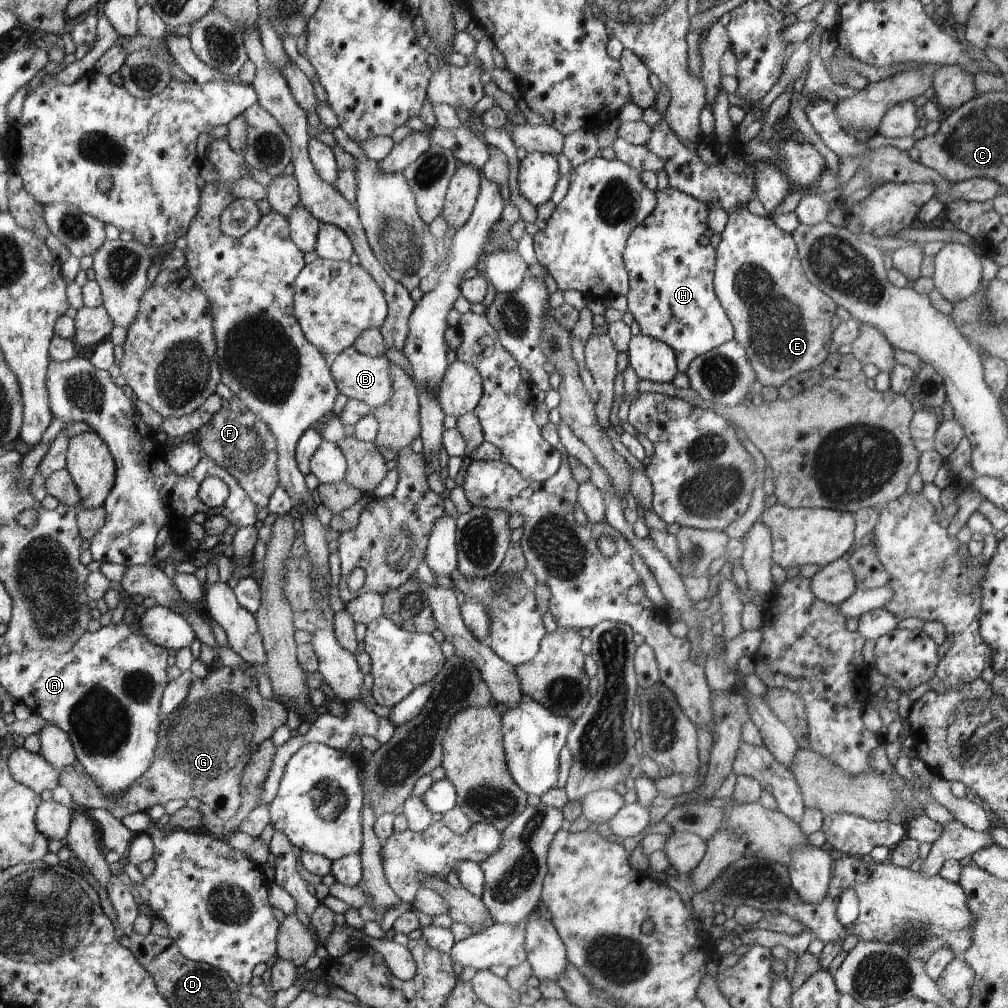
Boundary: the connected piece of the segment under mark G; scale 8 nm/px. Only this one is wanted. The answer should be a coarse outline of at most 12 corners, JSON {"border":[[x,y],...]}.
{"border":[[250,667],[195,677],[151,769],[119,798],[60,774],[122,821],[196,798],[224,821],[250,756],[289,713]]}

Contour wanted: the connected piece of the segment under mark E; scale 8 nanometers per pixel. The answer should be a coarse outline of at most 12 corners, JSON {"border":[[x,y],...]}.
{"border":[[742,208],[716,246],[716,297],[756,378],[828,358],[837,305],[792,234]]}

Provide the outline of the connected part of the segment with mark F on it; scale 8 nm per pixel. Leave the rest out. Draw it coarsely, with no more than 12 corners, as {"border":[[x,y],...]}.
{"border":[[220,408],[199,448],[264,514],[278,488],[278,440],[250,410]]}

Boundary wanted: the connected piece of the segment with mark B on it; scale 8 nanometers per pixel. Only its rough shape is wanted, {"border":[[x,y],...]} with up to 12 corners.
{"border":[[353,346],[331,372],[341,394],[372,410],[392,401],[394,376],[386,355]]}

